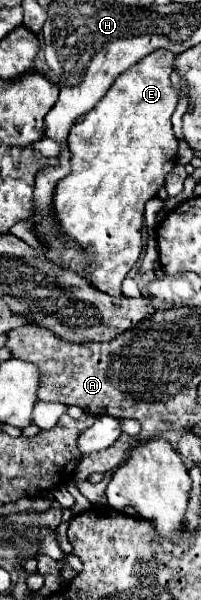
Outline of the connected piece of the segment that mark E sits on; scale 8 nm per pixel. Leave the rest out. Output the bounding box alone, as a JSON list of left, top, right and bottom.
[54,49,178,297]

